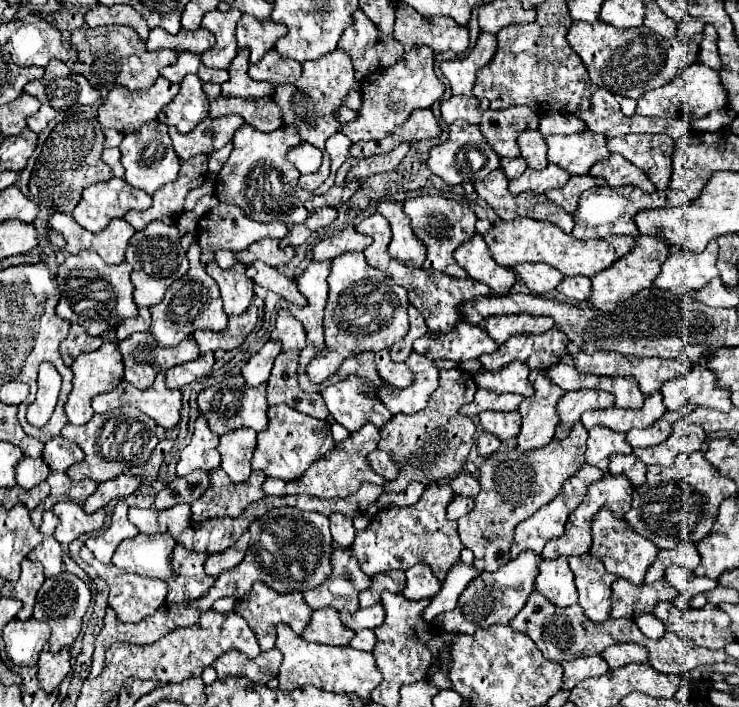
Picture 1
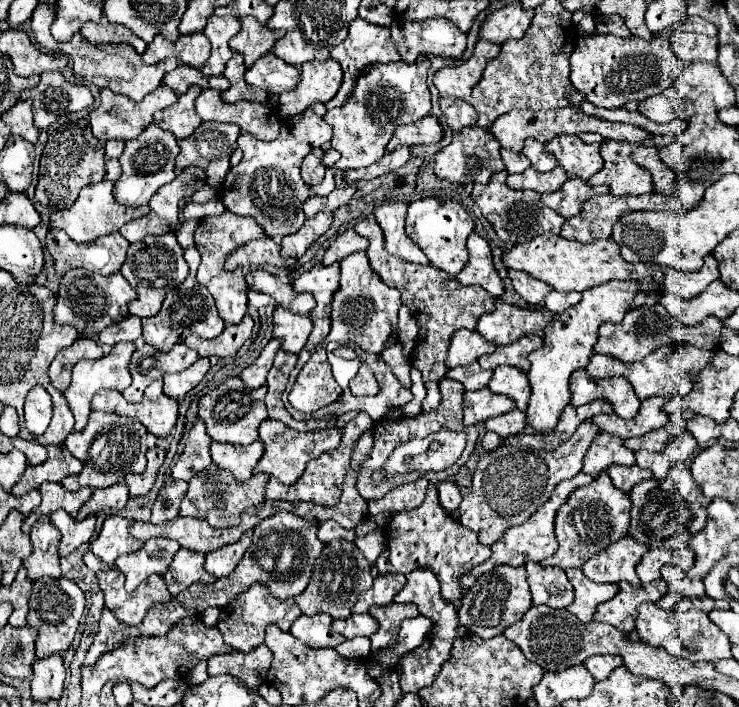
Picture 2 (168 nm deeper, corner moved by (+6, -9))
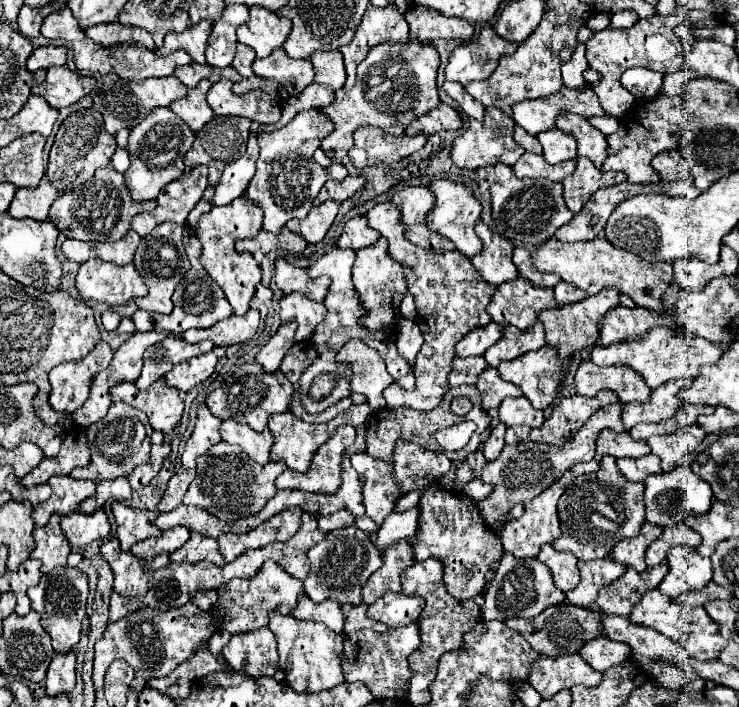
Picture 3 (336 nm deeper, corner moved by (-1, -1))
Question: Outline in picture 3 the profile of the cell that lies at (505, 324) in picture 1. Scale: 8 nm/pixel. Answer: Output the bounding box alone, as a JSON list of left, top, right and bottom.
[487,276,557,330]

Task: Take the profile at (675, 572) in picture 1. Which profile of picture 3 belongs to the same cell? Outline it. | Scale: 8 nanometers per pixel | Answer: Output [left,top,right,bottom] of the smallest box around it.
[659,546,713,598]

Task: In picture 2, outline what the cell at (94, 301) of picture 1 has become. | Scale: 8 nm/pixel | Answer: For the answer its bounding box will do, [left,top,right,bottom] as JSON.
[54,268,136,338]

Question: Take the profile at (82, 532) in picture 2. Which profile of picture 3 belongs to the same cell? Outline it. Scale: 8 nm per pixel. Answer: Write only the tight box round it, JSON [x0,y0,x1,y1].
[61,508,109,546]

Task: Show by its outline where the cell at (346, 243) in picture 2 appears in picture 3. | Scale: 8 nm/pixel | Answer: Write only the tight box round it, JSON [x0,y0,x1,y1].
[337,216,381,250]

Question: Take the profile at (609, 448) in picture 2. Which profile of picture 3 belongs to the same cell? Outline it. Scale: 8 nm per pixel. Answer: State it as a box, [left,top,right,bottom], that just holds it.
[595,430,651,462]

